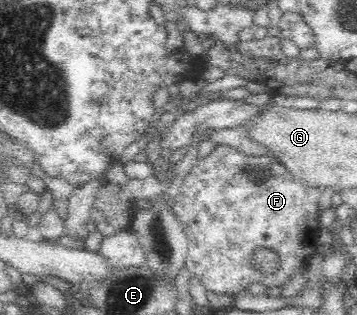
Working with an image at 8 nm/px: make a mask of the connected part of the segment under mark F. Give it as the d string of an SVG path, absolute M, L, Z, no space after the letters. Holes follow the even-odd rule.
M218 145L210 155L199 159L183 179L172 208L188 236L185 267L190 277L196 277L204 289L230 297L246 291L253 283L282 289L294 275L308 267L312 255L320 249L322 227L319 213L325 204L320 199L320 190L290 174L276 158L246 155L236 148ZM259 248L276 250L280 255L280 268L276 275L262 274L250 266L251 256Z

